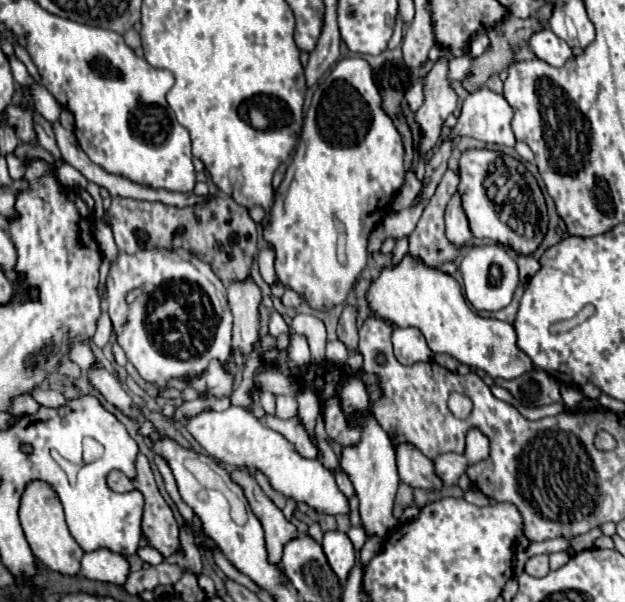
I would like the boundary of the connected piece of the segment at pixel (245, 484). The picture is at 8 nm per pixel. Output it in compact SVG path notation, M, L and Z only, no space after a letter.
M234 470L230 472L232 482L236 482L254 512L254 516L260 520L264 528L264 540L266 540L266 552L270 564L280 564L284 544L294 540L298 536L298 530L284 518L284 514L268 500L268 496L260 490L258 482L246 472L246 470Z

